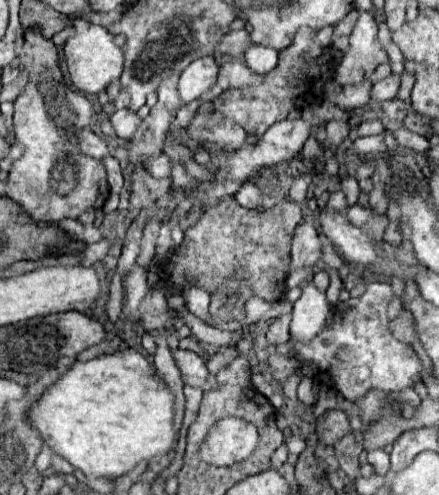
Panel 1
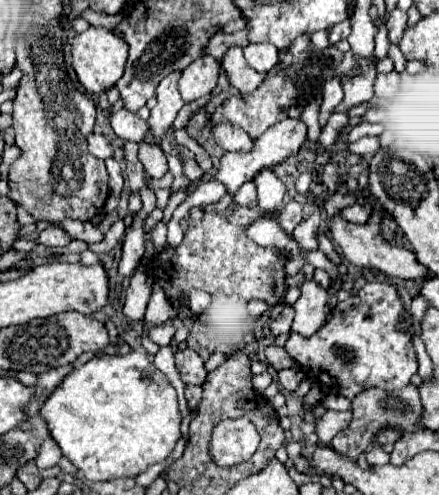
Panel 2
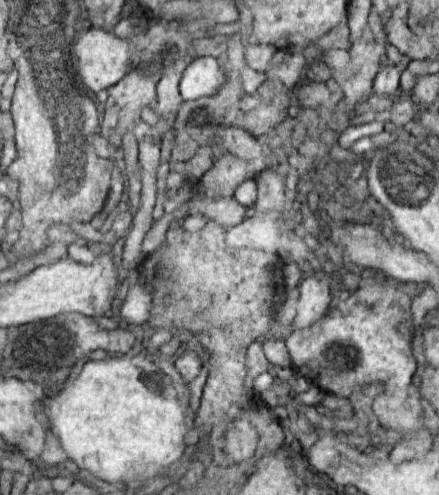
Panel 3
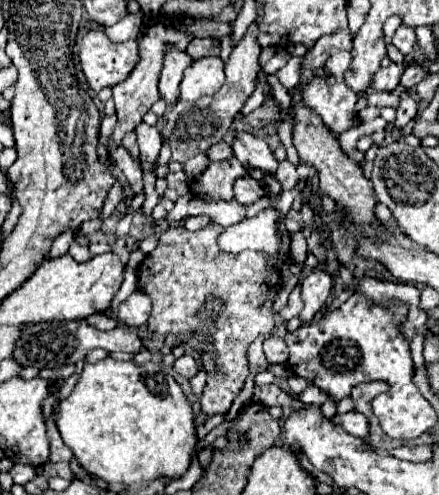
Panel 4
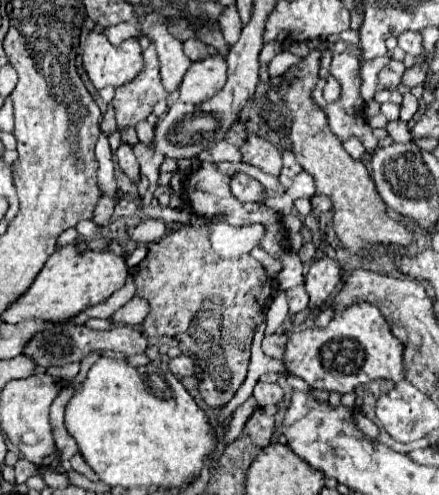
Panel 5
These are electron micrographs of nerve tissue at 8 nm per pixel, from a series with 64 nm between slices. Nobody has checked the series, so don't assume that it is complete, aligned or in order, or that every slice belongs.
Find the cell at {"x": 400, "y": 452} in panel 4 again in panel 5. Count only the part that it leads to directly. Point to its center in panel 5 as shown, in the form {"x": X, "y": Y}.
{"x": 437, "y": 458}

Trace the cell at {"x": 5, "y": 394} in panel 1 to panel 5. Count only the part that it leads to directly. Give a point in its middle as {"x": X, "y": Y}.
{"x": 24, "y": 415}

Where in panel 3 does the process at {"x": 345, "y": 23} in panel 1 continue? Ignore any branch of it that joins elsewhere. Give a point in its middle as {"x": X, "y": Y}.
{"x": 338, "y": 39}

